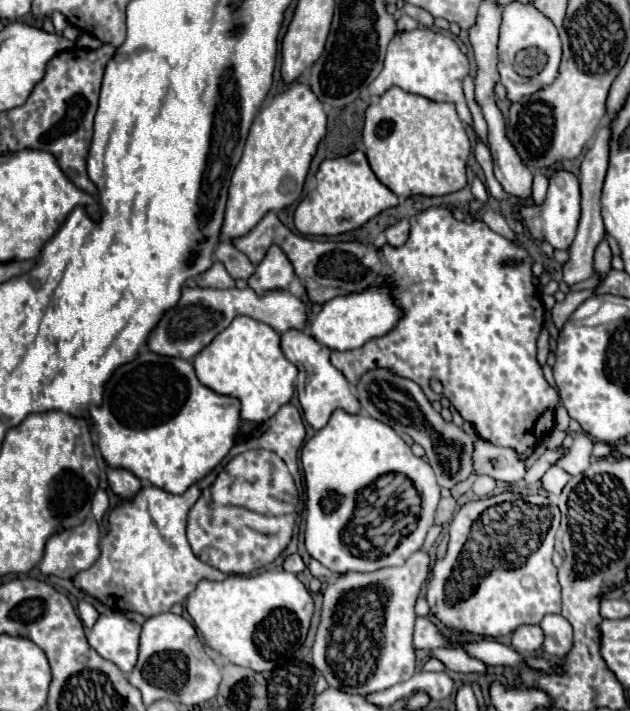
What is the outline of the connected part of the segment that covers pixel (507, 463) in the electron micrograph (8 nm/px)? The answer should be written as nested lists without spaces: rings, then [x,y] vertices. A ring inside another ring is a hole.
[[[486,440],[476,442],[476,472],[492,474],[498,482],[516,484],[526,474],[526,460],[512,448],[500,448]]]

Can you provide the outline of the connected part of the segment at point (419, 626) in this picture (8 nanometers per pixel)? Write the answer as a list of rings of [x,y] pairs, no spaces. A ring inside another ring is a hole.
[[[416,618],[416,628],[414,628],[414,646],[424,648],[424,650],[434,650],[440,646],[452,646],[446,642],[438,628],[428,620],[428,618]]]

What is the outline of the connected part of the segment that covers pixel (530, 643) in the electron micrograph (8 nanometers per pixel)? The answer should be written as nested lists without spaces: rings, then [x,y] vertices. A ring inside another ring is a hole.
[[[518,626],[512,634],[512,646],[518,650],[518,652],[524,652],[524,654],[530,654],[530,652],[536,652],[542,648],[542,642],[544,642],[544,634],[542,634],[542,628],[540,626]]]

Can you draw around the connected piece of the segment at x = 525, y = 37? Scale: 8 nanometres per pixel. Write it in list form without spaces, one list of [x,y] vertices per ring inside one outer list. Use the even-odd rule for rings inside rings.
[[[512,2],[512,6],[504,8],[504,18],[502,18],[502,26],[500,26],[500,44],[498,44],[498,56],[500,56],[500,82],[506,86],[508,90],[508,100],[520,100],[524,96],[530,96],[532,92],[552,84],[558,76],[558,66],[560,66],[560,54],[562,54],[562,46],[560,46],[560,38],[558,38],[558,30],[556,26],[552,26],[552,22],[548,22],[548,18],[544,18],[534,6],[520,6],[520,2]],[[536,46],[546,54],[546,62],[550,60],[552,66],[544,66],[544,70],[538,74],[538,80],[530,80],[530,78],[522,78],[514,72],[514,58],[516,52]]]

